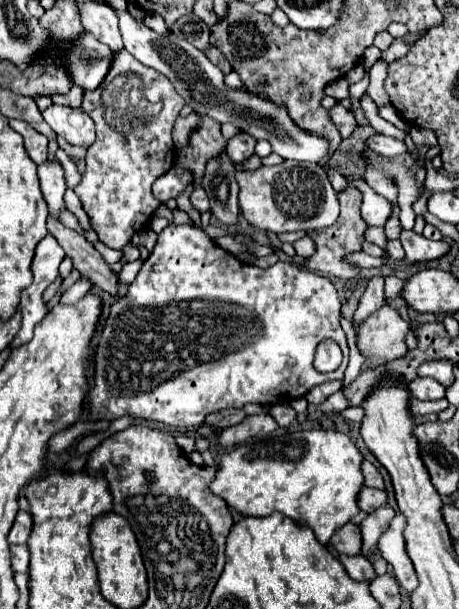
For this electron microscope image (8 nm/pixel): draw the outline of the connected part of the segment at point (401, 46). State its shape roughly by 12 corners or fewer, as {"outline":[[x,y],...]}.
{"outline":[[395,39],[383,57],[387,63],[403,57],[413,43]]}

